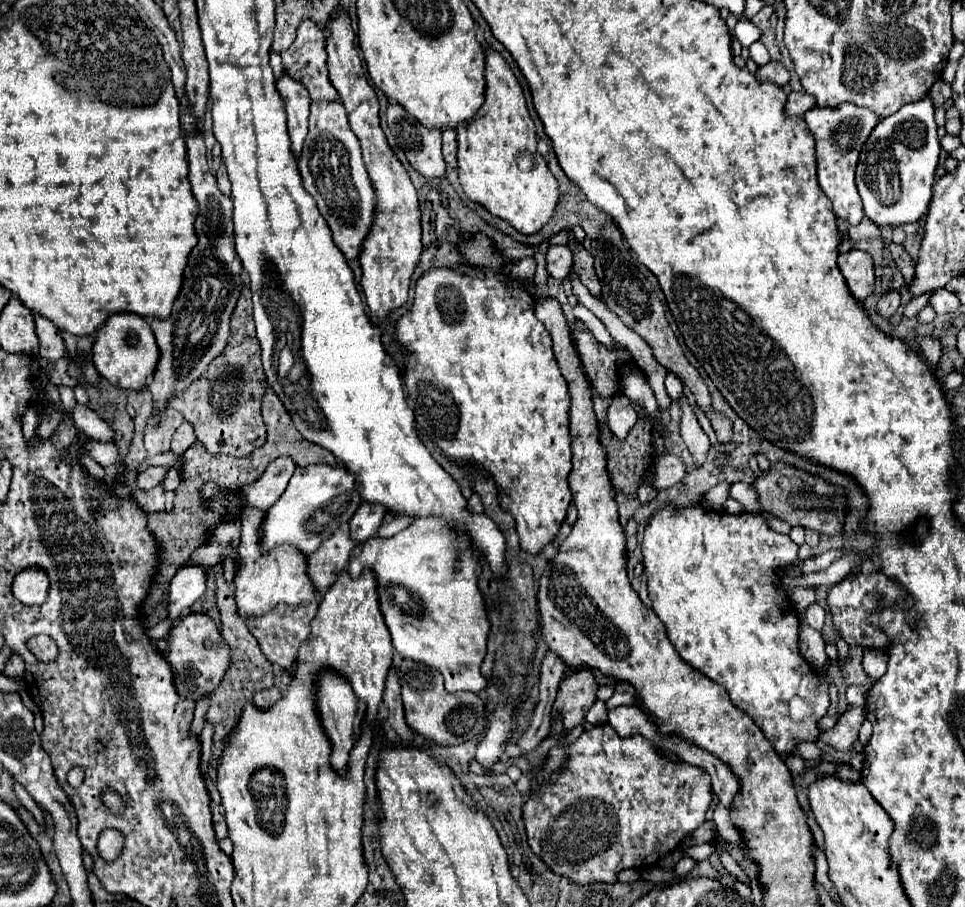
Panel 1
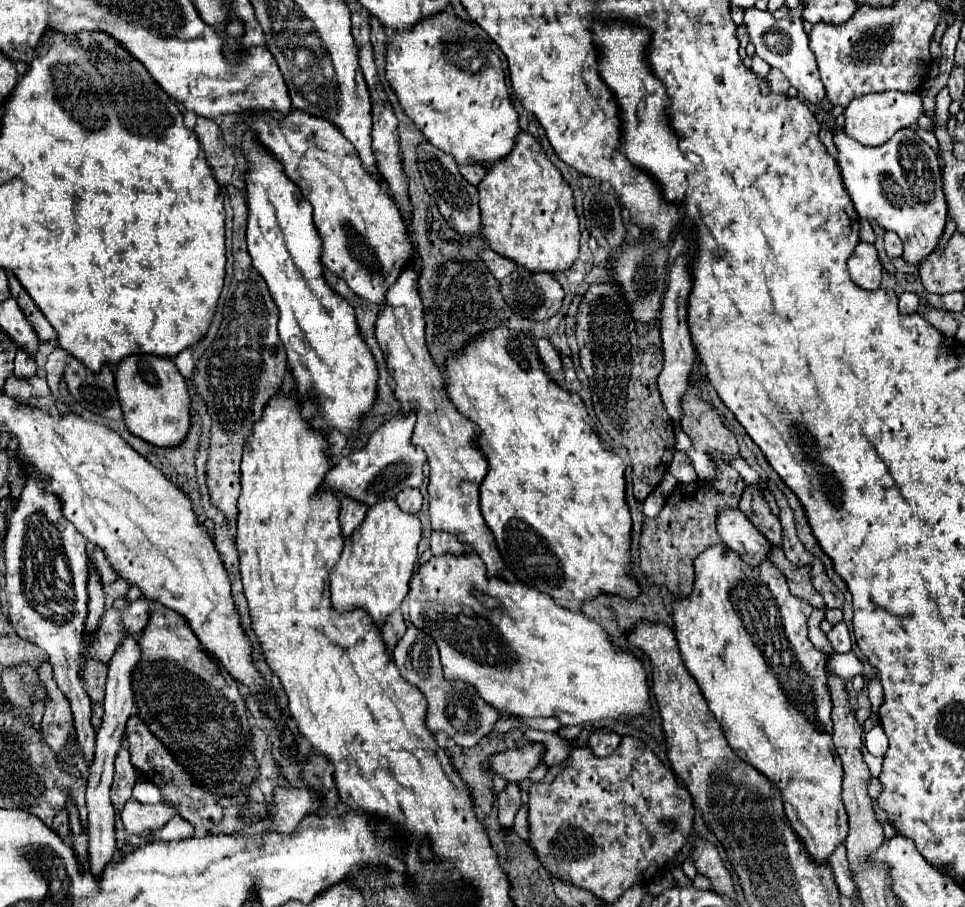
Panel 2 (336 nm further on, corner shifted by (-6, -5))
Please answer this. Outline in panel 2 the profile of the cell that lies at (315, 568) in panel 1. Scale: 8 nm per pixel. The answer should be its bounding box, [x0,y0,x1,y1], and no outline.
[339,497,367,537]

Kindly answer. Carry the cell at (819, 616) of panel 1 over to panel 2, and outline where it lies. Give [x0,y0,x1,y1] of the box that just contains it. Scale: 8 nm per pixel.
[827,621,851,653]

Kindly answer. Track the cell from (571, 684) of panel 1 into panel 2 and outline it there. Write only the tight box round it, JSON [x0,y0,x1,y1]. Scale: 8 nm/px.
[489,743,543,781]

